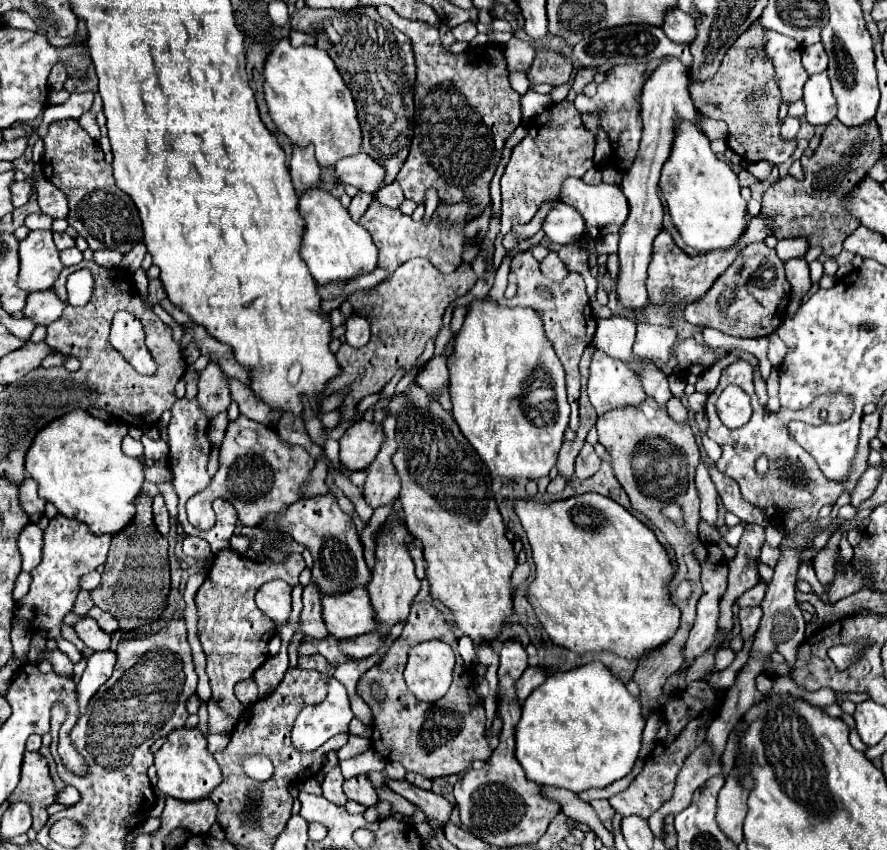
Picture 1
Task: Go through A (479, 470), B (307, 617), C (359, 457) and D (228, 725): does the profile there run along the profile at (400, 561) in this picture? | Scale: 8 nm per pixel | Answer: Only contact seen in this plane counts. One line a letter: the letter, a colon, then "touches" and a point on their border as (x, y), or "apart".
A: touches (405, 525)
B: apart
C: apart
D: apart

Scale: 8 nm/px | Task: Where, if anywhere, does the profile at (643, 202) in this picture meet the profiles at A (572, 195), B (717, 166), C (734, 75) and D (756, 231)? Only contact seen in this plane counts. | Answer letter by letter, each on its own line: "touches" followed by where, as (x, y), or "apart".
A: touches (628, 207)
B: touches (670, 148)
C: touches (692, 99)
D: touches (648, 264)

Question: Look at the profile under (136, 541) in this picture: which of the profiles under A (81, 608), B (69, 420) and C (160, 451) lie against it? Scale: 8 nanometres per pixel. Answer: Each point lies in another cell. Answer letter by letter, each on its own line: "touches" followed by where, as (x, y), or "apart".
A: touches (91, 598)
B: touches (132, 517)
C: apart

